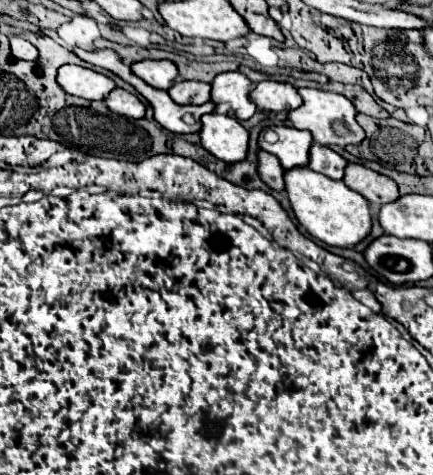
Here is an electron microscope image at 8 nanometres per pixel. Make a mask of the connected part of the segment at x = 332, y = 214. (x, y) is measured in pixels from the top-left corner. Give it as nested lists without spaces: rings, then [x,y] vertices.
[[[296,166],[292,170],[284,172],[284,184],[286,184],[286,194],[290,200],[290,206],[296,214],[296,220],[306,228],[306,232],[328,244],[328,246],[340,246],[340,248],[350,248],[358,244],[372,226],[368,202],[364,196],[358,192],[350,190],[342,180],[332,180],[326,178],[308,166]]]

